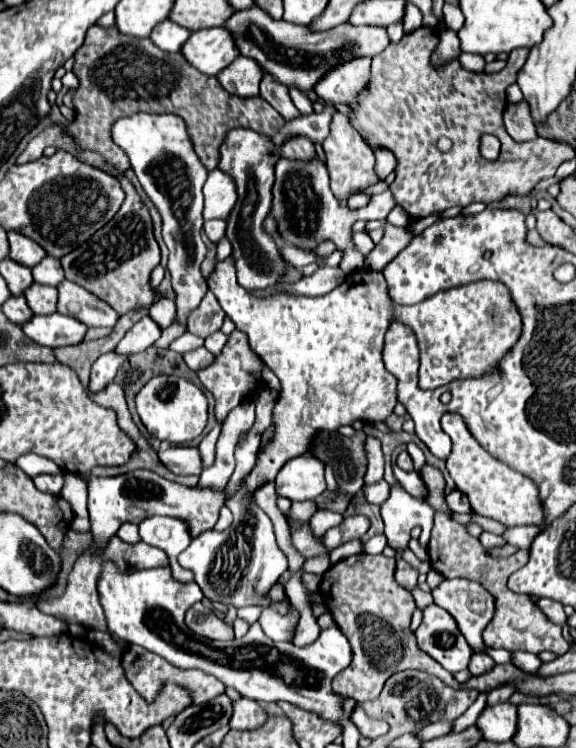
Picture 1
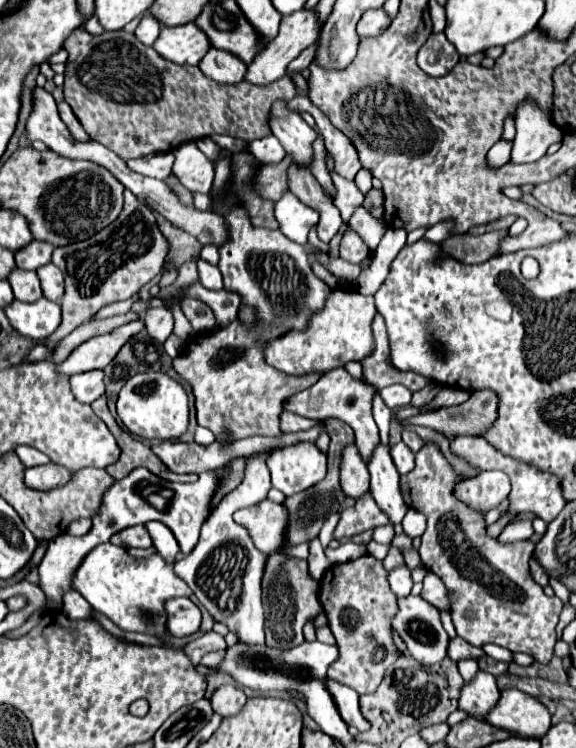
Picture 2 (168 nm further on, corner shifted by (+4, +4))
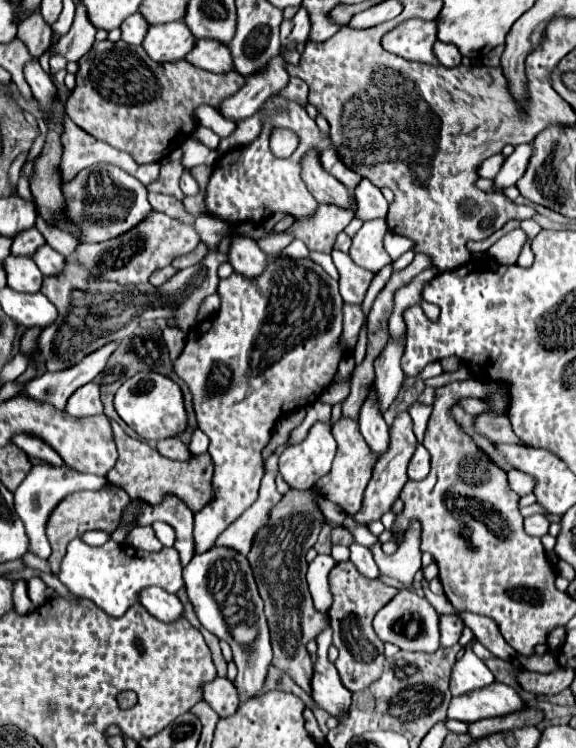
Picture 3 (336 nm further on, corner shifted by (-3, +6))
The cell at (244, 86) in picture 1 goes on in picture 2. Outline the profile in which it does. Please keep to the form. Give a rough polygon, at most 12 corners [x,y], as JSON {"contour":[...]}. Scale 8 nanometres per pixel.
{"contour":[[210,48],[200,70],[220,84],[244,80],[248,66]]}

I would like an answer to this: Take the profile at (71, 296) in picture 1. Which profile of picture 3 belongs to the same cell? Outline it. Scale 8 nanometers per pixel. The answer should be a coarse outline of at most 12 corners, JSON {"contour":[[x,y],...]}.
{"contour":[[49,244],[33,260],[45,276],[59,274],[65,258]]}

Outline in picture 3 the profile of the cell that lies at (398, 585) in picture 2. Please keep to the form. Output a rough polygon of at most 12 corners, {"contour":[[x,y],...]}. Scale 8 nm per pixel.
{"contour":[[411,522],[403,544],[385,556],[369,546],[381,574],[401,580],[407,588],[421,570],[419,530]]}

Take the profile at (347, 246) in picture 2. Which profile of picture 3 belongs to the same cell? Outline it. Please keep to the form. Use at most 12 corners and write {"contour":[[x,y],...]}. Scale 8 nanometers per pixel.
{"contour":[[385,218],[371,220],[355,234],[349,256],[379,272],[391,262],[383,248]]}

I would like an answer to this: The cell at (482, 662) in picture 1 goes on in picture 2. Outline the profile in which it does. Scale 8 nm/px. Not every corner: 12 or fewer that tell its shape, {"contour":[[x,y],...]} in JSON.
{"contour":[[452,638],[448,656],[454,662],[466,658],[480,660],[482,648]]}

